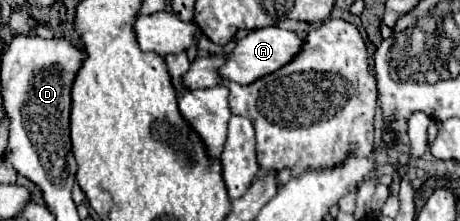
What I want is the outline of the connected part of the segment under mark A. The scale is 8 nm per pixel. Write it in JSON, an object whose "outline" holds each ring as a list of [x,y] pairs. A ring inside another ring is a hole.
{"outline":[[[277,26],[253,30],[249,36],[241,38],[237,42],[235,50],[227,56],[227,64],[219,68],[219,74],[225,80],[233,80],[243,86],[251,84],[251,82],[259,80],[261,76],[267,76],[269,72],[275,72],[277,68],[283,68],[285,64],[289,64],[289,60],[293,60],[293,56],[297,56],[297,52],[301,52],[301,44],[305,44],[305,38],[291,30],[283,30]]]}

